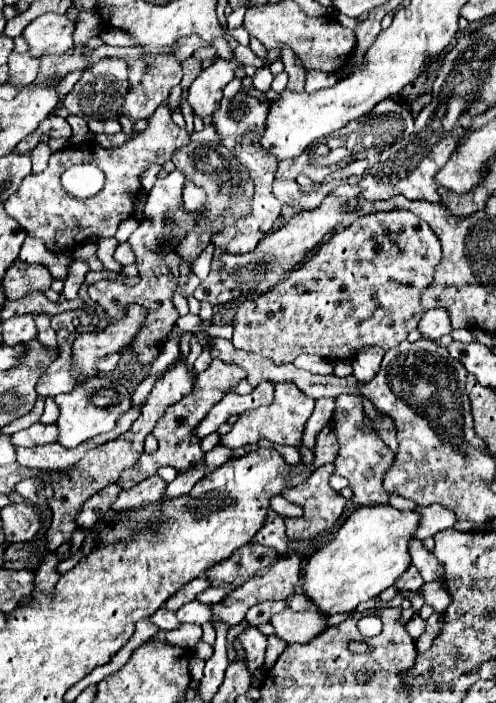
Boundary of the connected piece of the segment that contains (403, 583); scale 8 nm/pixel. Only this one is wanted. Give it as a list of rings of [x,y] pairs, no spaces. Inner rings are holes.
[[[410,565],[408,571],[404,571],[404,575],[394,583],[398,591],[418,591],[422,585],[424,585],[424,579],[414,565]]]

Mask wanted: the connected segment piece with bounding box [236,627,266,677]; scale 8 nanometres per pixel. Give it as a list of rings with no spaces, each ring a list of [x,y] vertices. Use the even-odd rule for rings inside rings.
[[[248,627],[242,633],[236,635],[238,643],[244,647],[246,653],[246,663],[248,663],[248,671],[254,677],[256,669],[262,667],[264,663],[264,655],[266,655],[266,637],[256,629],[256,627]]]

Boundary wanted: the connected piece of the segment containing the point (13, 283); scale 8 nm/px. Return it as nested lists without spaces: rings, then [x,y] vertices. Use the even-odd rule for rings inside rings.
[[[14,261],[4,277],[4,295],[6,299],[20,299],[28,291],[46,291],[52,283],[52,275],[46,265],[26,265]]]

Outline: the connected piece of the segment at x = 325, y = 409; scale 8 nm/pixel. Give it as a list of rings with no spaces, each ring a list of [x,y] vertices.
[[[318,399],[316,401],[314,413],[312,413],[312,417],[308,419],[308,423],[304,427],[304,439],[302,439],[302,443],[306,447],[312,447],[314,449],[316,435],[322,431],[322,427],[326,423],[330,423],[332,413],[334,413],[334,399]]]

